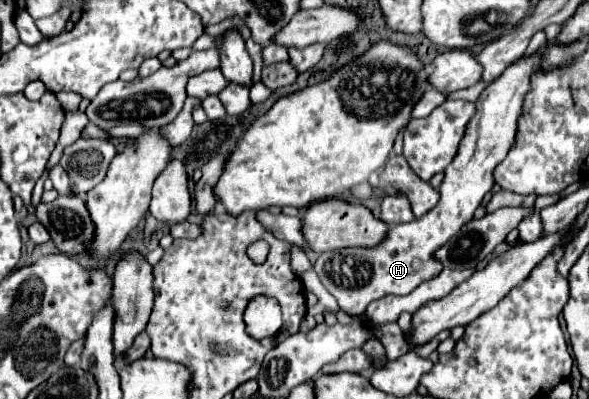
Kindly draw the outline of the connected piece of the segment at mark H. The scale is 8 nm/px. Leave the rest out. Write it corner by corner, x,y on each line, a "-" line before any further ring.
544,43
536,53
508,65
508,69
482,91
480,99
476,101
476,113
462,137
458,155
446,169
446,177
440,185
440,201
432,211
410,223
392,225
386,239
372,249
338,249
318,257
314,269
322,285
336,297
344,313
360,315
372,301
390,293
408,295
420,283
436,277
442,271
442,265
434,253
474,217
476,207
494,187
494,167
504,161
514,143
524,97
530,91
530,77
542,69
542,55
546,47
548,45

